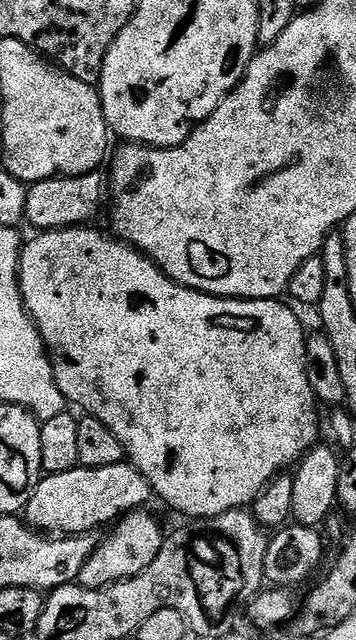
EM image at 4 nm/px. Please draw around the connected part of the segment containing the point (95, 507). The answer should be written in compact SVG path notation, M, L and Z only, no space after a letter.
M129 461L108 468L79 468L45 475L28 500L24 518L33 529L43 534L83 534L89 530L97 531L98 526L109 527L122 515L145 507L149 498L152 498L152 491L148 480L144 480Z

